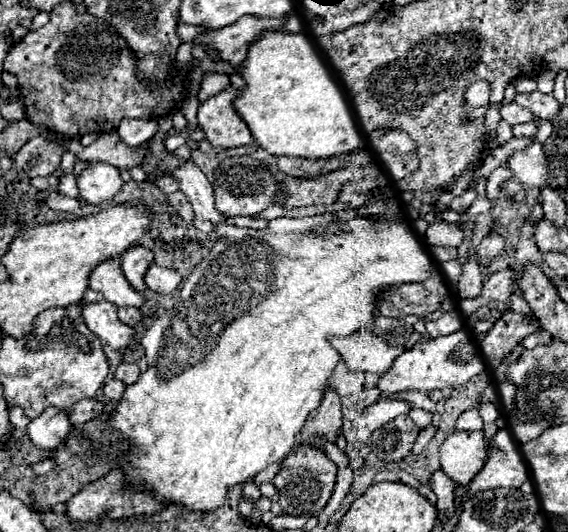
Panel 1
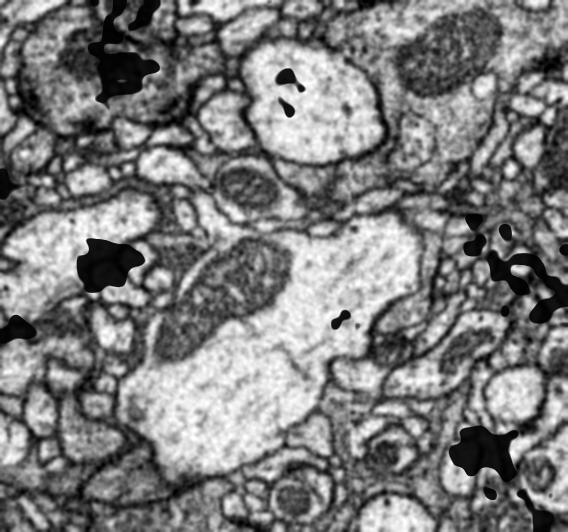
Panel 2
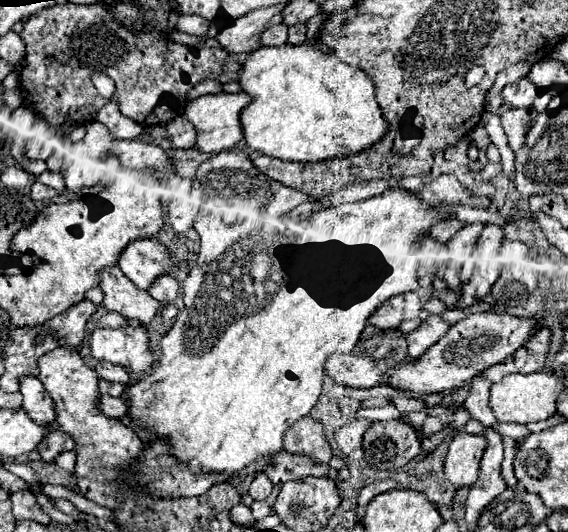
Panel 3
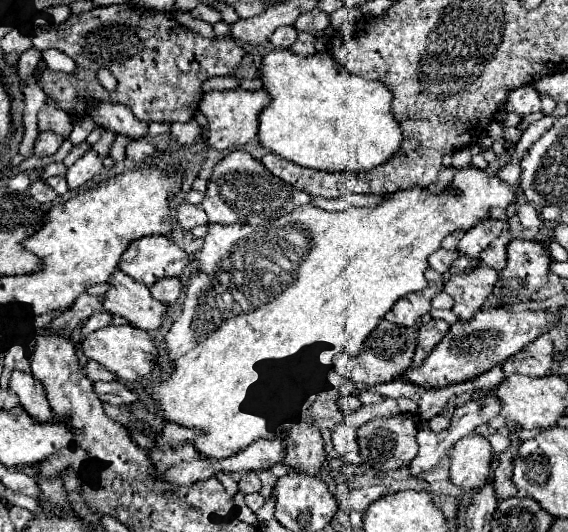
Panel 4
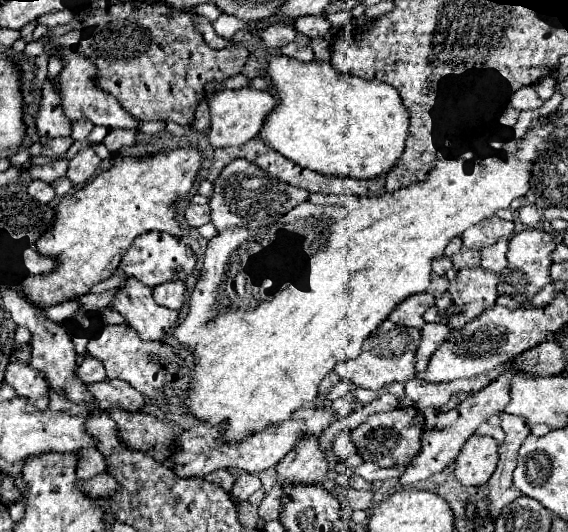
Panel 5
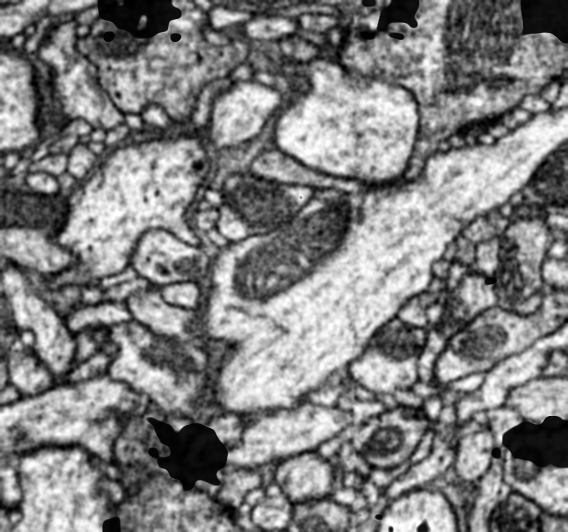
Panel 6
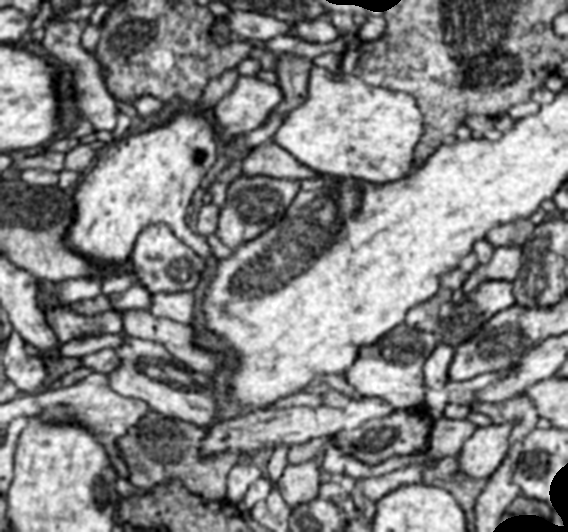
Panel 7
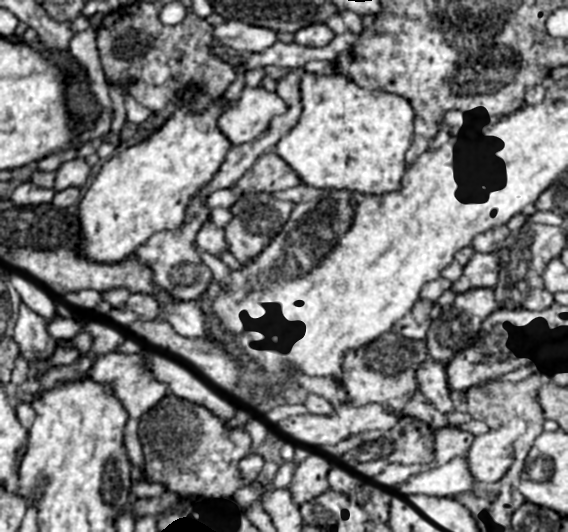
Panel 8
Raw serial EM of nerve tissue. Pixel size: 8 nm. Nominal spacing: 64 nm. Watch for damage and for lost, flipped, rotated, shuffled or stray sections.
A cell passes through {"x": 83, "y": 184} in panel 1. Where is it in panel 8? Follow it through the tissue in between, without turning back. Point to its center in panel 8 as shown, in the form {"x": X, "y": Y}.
{"x": 74, "y": 174}

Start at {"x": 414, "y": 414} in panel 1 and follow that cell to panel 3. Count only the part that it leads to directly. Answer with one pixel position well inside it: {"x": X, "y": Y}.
{"x": 416, "y": 419}

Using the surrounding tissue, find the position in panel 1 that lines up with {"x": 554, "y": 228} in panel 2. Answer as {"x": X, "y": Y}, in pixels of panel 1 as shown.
{"x": 547, "y": 245}

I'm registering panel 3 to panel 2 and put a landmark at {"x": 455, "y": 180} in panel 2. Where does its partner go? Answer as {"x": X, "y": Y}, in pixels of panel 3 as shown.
{"x": 444, "y": 173}

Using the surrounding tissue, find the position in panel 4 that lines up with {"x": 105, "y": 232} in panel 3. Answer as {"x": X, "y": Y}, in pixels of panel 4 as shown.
{"x": 106, "y": 233}

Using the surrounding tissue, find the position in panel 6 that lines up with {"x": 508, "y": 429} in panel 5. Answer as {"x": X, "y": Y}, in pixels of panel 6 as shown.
{"x": 497, "y": 428}

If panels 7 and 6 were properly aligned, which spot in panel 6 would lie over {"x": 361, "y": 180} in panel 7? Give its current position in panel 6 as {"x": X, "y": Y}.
{"x": 367, "y": 184}

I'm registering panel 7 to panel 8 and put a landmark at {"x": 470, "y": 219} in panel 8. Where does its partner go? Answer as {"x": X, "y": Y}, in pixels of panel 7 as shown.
{"x": 492, "y": 213}

